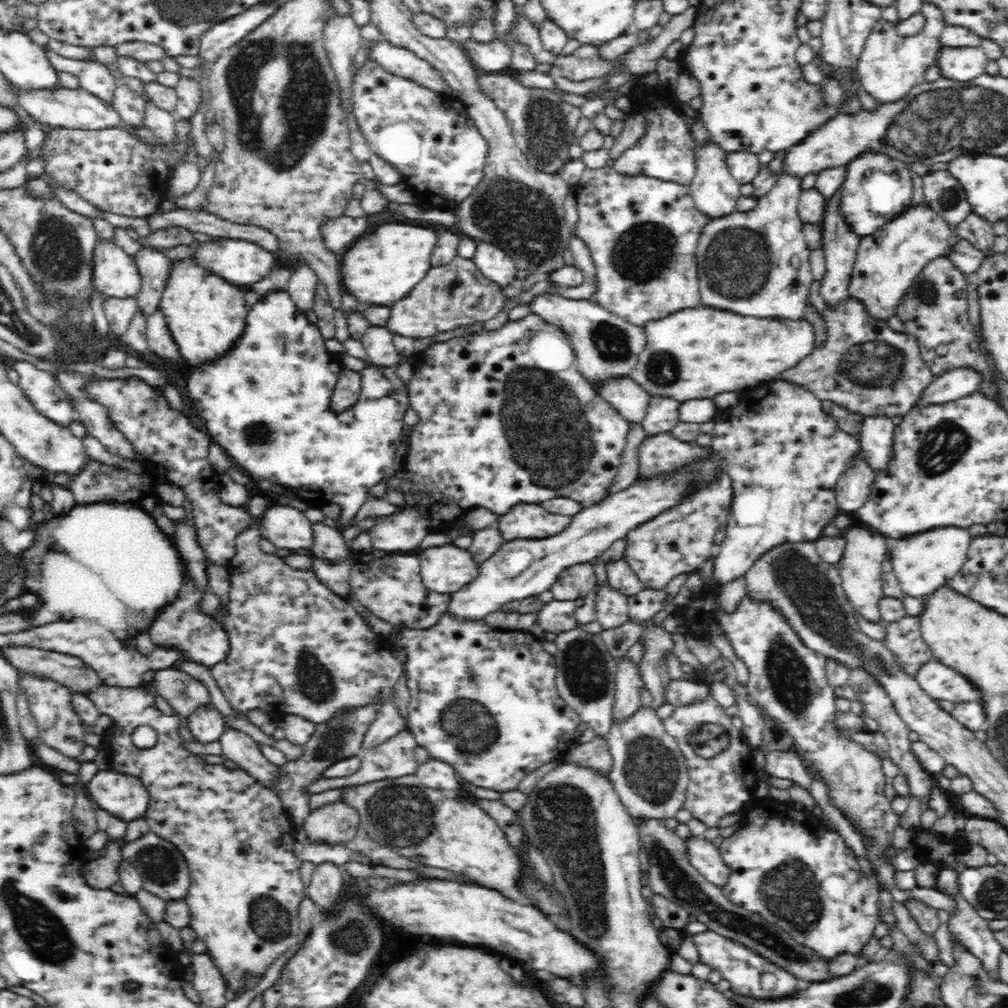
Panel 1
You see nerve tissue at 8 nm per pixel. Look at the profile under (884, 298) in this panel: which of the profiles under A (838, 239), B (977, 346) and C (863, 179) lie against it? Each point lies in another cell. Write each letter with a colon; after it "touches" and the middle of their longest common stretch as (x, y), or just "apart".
A: touches (852, 266)
B: touches (916, 281)
C: touches (887, 222)

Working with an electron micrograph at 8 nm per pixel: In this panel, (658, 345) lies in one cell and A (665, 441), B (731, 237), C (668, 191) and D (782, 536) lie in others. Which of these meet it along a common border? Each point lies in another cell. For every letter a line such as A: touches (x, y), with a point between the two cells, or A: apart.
A: apart
B: touches (749, 315)
C: touches (670, 313)
D: touches (763, 382)

